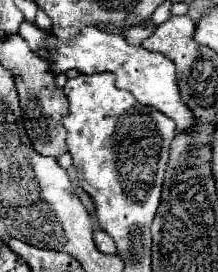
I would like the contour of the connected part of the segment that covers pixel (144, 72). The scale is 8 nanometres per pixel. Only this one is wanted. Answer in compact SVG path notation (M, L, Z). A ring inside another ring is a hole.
M86 26L80 40L74 40L72 44L56 42L56 52L52 56L50 70L58 74L70 68L76 68L82 74L96 74L96 72L116 74L118 88L130 92L140 104L154 106L156 110L172 118L176 122L176 132L192 132L198 126L198 118L182 102L178 84L176 84L176 66L172 64L172 60L158 52L150 52L142 46L132 46L120 34L108 34L108 32L102 32L100 28Z

